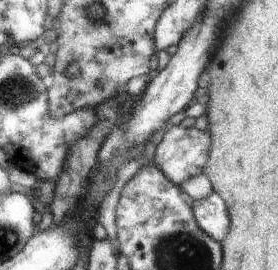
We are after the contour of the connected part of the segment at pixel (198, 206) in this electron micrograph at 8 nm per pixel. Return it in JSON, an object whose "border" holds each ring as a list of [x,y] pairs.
{"border":[[[211,192],[203,200],[194,201],[193,214],[199,228],[207,236],[217,240],[218,243],[223,242],[223,238],[227,238],[229,226],[231,226],[229,212],[225,202],[215,192]]]}

